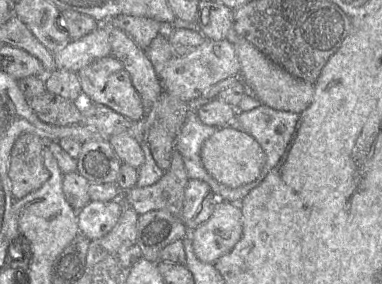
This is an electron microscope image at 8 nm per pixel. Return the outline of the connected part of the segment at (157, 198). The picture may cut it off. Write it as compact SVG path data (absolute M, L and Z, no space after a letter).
M173 149L170 167L154 184L122 190L119 200L129 203L139 214L150 210L167 210L180 218L188 176L181 154Z

